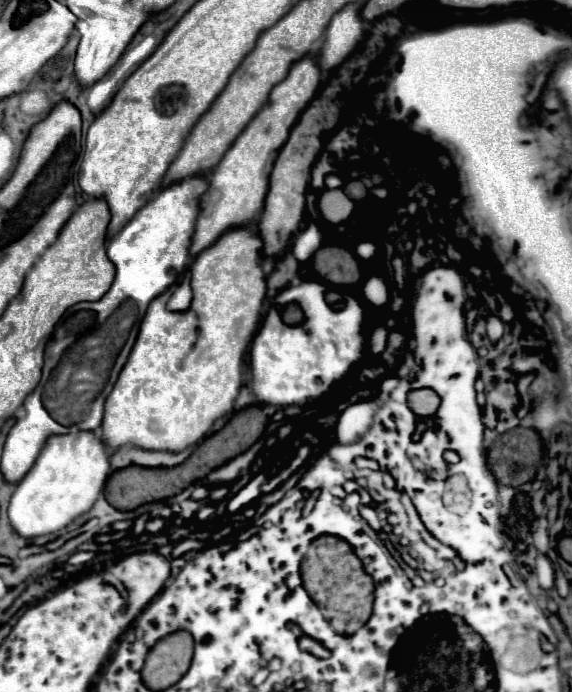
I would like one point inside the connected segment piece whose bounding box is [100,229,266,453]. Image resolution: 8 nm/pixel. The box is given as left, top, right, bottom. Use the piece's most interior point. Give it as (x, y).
(185, 370)

